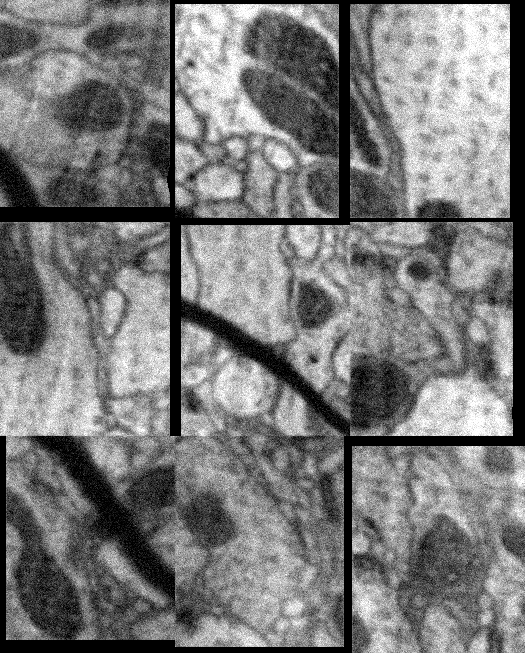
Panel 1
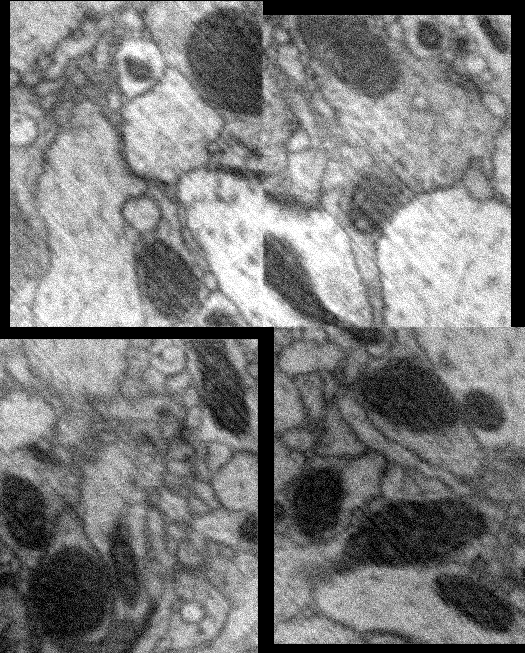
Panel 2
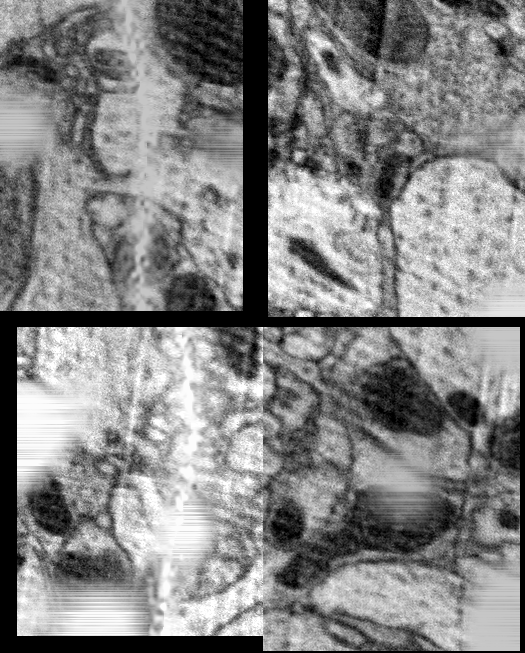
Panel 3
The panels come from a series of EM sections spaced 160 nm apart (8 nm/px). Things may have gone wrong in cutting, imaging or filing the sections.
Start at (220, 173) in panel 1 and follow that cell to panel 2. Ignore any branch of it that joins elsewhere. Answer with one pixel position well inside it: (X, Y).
(301, 357)

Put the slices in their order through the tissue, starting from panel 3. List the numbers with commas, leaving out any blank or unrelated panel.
3, 2, 1

